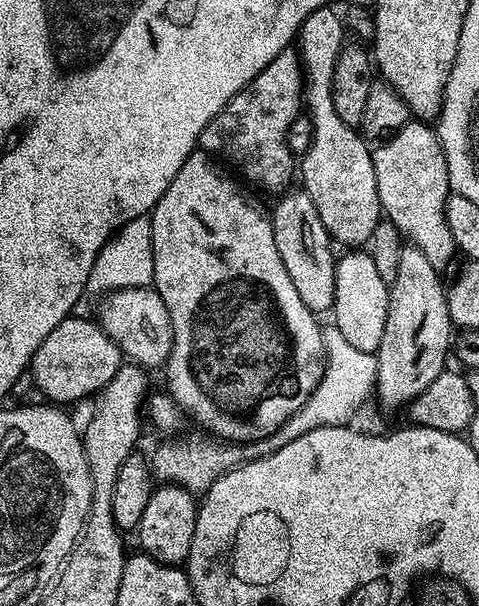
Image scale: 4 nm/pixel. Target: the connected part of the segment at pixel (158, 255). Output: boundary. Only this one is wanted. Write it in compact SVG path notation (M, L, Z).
M197 149L190 157L186 157L186 165L182 165L182 169L178 169L178 177L174 177L174 181L170 181L170 189L166 189L166 193L162 193L162 197L150 212L152 248L154 249L152 282L156 292L162 297L162 301L166 301L166 313L170 313L174 333L170 357L166 364L167 392L187 416L189 414L202 423L206 430L213 431L218 438L224 439L220 441L231 441L236 445L253 443L255 439L270 437L296 411L302 409L302 405L306 405L310 393L314 393L314 389L318 389L318 381L322 379L325 361L324 333L321 324L316 324L317 316L310 309L306 309L306 305L302 305L302 297L298 297L298 292L290 281L290 273L286 273L286 265L282 265L278 245L274 245L271 218L250 196L243 195L239 186L241 187L241 184L213 156Z

